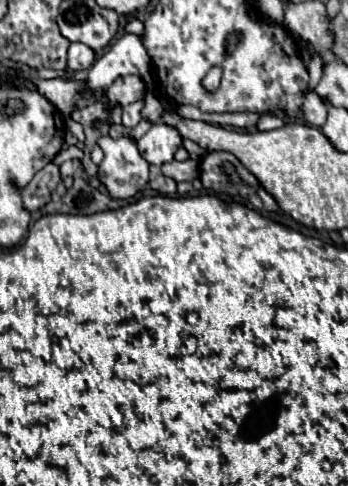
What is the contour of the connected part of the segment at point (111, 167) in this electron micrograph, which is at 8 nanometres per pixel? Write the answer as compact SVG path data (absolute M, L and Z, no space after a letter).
M105 135L99 139L99 147L105 153L103 163L99 165L99 179L111 197L133 197L147 185L149 163L137 151L133 139L111 139L109 135Z

